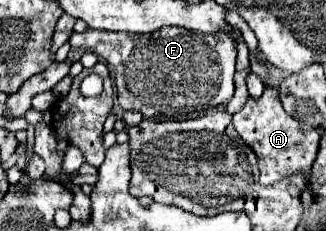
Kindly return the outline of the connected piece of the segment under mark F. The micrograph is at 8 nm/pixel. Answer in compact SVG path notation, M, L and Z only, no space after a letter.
M88 27L84 33L72 33L68 43L96 53L112 65L120 107L140 111L144 119L186 117L228 103L234 95L236 47L224 31L200 37L198 31L184 27L164 27L148 35Z

